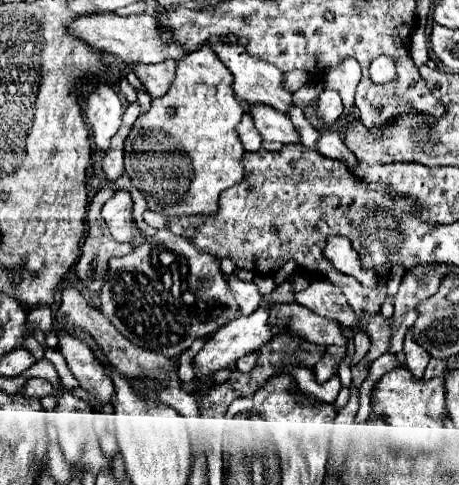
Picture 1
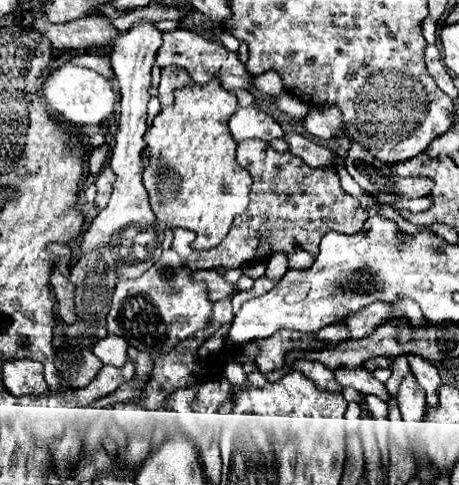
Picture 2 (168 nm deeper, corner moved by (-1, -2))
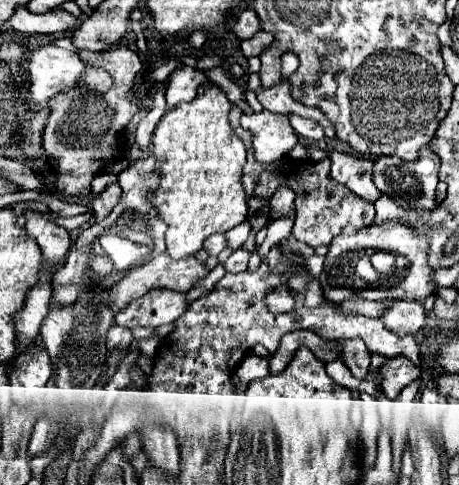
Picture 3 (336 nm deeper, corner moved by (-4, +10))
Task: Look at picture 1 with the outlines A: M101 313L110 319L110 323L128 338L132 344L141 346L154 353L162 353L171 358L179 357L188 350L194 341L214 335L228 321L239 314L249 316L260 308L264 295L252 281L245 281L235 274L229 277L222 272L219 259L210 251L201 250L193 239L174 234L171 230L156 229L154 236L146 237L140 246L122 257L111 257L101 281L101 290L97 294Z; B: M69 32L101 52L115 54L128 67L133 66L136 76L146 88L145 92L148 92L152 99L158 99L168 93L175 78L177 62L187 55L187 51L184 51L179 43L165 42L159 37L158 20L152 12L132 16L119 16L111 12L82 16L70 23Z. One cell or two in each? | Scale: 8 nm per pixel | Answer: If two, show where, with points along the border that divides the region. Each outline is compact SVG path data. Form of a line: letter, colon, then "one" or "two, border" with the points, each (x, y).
A: two, border (229, 277), (228, 283), (236, 298), (240, 313)
B: two, border (176, 63), (171, 58), (166, 58), (156, 63), (139, 62), (132, 65)

